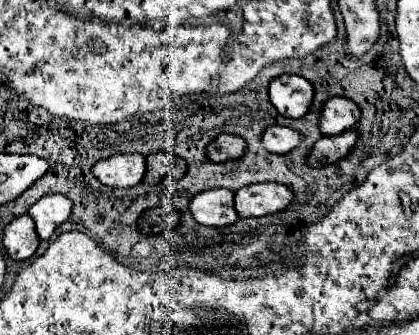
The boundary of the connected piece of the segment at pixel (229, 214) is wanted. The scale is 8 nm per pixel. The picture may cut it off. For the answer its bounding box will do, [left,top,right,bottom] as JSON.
[190,189,240,227]

